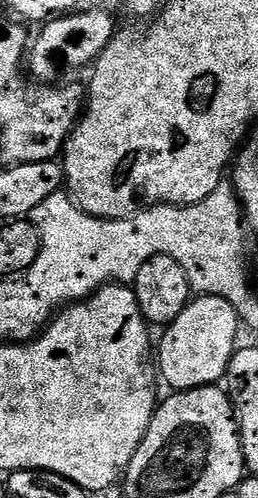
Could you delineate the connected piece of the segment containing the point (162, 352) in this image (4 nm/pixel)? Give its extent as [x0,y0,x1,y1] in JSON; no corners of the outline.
[155,295,241,392]

